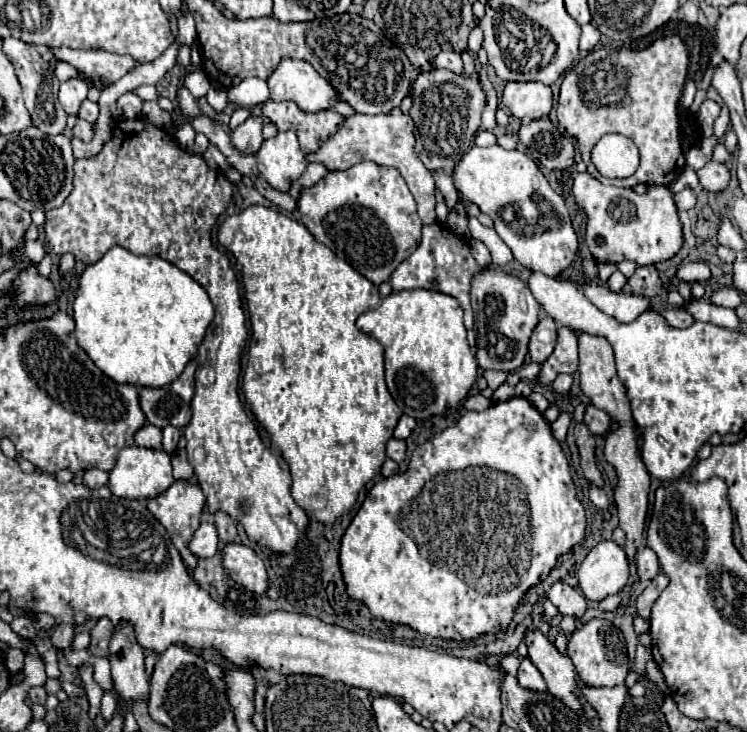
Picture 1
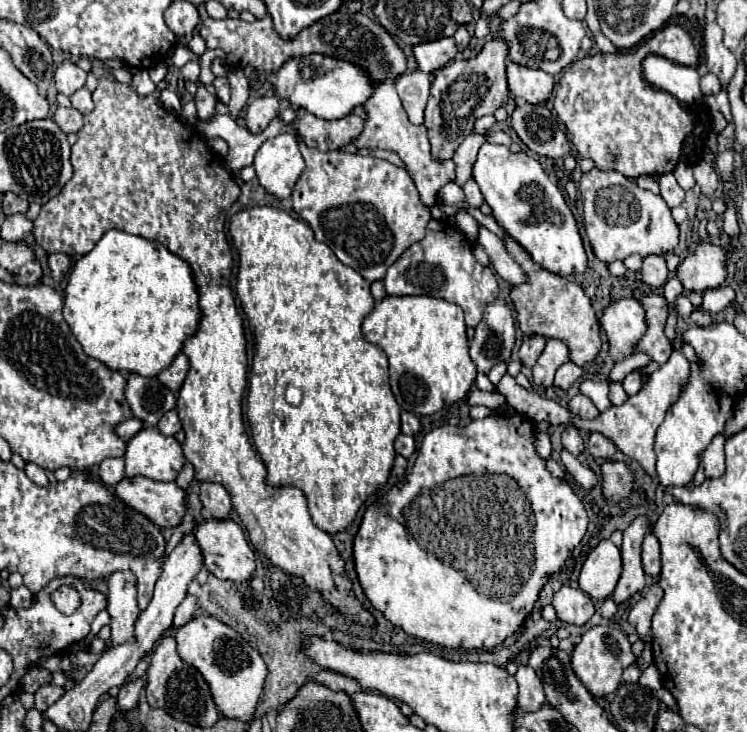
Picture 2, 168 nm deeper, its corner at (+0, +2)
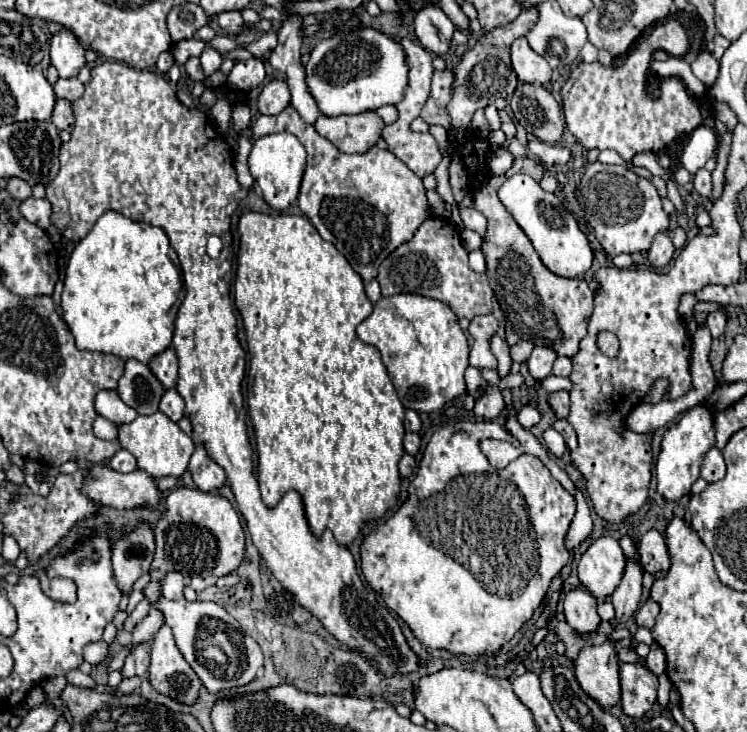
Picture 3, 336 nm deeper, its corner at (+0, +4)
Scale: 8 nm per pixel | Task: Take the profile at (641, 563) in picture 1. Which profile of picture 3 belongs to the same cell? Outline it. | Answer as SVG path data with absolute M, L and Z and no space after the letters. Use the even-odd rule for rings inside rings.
M648 530L640 542L638 542L638 552L640 552L640 564L646 572L650 574L664 574L670 568L670 556L666 548L666 540L658 530Z

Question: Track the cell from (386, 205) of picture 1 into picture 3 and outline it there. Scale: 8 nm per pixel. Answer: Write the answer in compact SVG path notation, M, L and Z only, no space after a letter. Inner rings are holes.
M288 106L278 116L260 116L254 126L254 138L274 132L294 134L308 152L308 164L300 186L298 206L310 218L326 242L332 242L350 266L362 276L364 284L376 278L378 264L414 236L422 220L428 218L428 200L422 178L416 176L390 150L378 146L366 154L344 154L330 140L322 138L298 112Z

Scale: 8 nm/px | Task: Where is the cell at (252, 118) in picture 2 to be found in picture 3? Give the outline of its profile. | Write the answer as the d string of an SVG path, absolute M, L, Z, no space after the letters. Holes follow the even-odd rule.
M284 80L268 82L258 98L258 110L262 114L278 114L290 104L290 90Z

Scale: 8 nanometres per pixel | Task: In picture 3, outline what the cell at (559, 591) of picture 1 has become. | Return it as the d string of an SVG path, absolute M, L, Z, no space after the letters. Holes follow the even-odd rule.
M582 588L570 590L564 598L566 622L578 632L596 632L600 626L600 616L596 612L596 598Z

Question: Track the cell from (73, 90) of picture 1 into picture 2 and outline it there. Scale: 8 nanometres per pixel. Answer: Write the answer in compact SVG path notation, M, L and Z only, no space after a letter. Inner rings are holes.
M62 62L62 66L58 66L56 74L54 74L56 90L64 96L72 96L76 90L84 88L86 76L88 74L84 70L80 70L78 66L74 66L74 62Z

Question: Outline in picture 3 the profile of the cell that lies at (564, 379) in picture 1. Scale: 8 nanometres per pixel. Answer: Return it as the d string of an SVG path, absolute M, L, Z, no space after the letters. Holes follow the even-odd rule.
M558 356L556 362L554 362L552 374L554 376L570 376L570 372L572 372L572 360L564 358L564 356Z

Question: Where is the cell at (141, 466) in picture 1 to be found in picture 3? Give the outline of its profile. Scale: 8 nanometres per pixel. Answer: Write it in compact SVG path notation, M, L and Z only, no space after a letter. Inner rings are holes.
M160 410L148 416L138 416L134 422L120 426L118 430L118 442L124 450L132 452L138 460L138 468L148 472L154 478L162 476L182 476L188 468L188 460L194 452L194 442L190 436L186 436L176 422L172 422L166 414Z

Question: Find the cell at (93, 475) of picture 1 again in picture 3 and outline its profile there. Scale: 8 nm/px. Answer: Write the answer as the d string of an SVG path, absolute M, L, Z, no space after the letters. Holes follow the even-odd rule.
M118 450L118 452L110 458L108 464L110 464L116 472L134 472L134 470L138 470L136 458L134 458L130 452L126 452L126 450Z

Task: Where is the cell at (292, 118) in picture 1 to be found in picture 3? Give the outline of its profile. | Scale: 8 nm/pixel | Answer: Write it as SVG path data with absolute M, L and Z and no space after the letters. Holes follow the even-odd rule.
M362 112L352 116L320 116L314 124L316 132L328 138L342 152L368 152L380 138L384 120L376 112Z

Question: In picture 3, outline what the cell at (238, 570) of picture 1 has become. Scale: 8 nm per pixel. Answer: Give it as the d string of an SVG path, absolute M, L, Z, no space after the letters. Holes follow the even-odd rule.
M178 486L166 496L166 512L154 528L156 554L150 570L182 572L184 576L220 578L238 568L244 556L244 530L232 504L214 492Z

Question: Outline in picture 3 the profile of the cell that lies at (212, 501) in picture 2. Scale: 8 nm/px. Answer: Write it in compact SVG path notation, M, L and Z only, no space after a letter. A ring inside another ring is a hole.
M202 444L196 446L196 450L190 458L188 470L192 472L194 484L204 492L216 492L226 482L224 468L218 466L216 462L212 462L212 458L208 456L208 452Z

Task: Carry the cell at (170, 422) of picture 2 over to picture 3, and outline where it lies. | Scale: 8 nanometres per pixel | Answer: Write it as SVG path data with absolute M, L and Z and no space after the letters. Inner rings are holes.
M168 388L164 394L162 394L162 400L160 400L160 410L170 416L170 420L178 422L182 416L184 416L184 400L182 396L176 392L176 388Z

